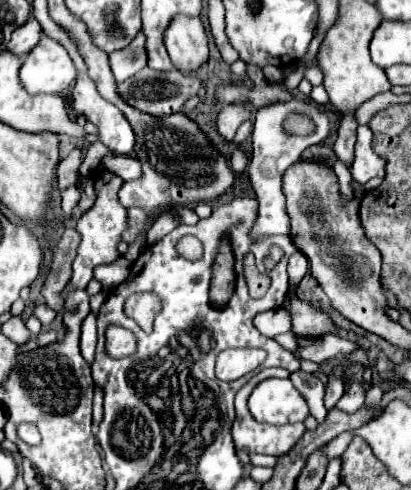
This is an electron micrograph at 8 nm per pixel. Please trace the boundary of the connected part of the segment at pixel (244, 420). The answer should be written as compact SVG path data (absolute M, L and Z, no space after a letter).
M281 367L265 368L261 373L253 375L235 395L235 421L233 421L233 427L231 427L231 433L233 433L233 443L237 449L243 449L243 451L253 451L253 453L263 453L263 455L283 455L287 453L299 439L301 435L305 433L305 425L303 423L293 423L293 425L281 425L281 427L275 427L275 425L267 425L267 423L259 423L253 419L253 415L249 413L247 409L247 399L249 399L255 386L268 378L288 378L289 371L285 371Z

